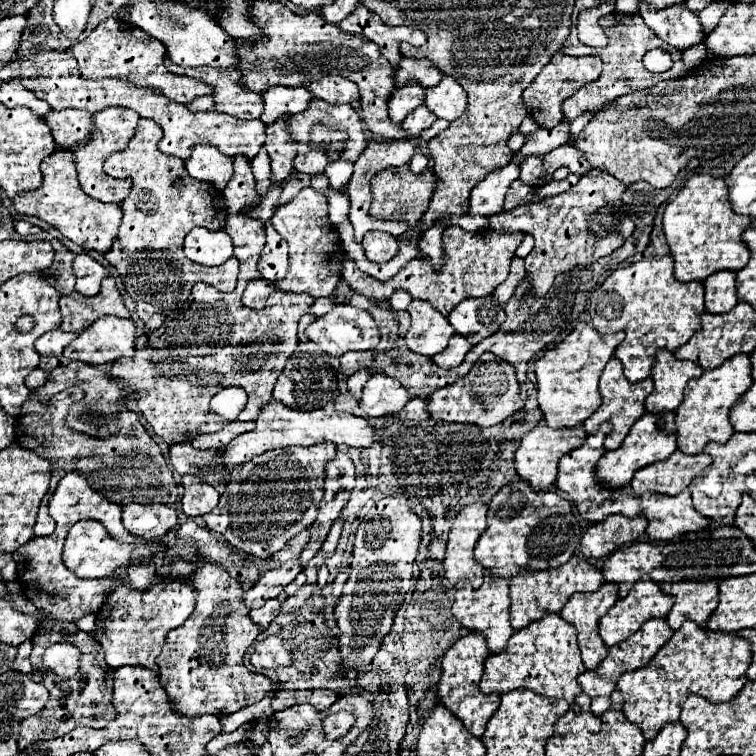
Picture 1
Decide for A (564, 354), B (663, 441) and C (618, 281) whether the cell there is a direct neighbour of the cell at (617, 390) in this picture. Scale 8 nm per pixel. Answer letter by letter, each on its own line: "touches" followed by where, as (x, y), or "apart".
A: touches (599, 390)
B: touches (627, 434)
C: touches (625, 376)

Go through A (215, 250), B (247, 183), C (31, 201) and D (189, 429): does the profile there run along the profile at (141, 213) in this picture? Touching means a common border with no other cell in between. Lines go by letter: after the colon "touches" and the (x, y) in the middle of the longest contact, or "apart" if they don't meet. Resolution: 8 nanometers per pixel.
A: touches (196, 261)
B: touches (224, 203)
C: touches (117, 230)
D: touches (213, 286)

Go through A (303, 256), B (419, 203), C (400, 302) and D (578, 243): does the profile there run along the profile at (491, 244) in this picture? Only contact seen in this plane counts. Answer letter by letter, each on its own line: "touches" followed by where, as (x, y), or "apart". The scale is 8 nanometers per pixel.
A: touches (342, 267)
B: apart
C: touches (404, 290)
D: touches (505, 231)

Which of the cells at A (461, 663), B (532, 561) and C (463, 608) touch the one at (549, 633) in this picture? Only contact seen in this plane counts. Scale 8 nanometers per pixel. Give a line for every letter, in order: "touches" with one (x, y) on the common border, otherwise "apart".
A: touches (481, 678)
B: apart
C: touches (505, 646)

